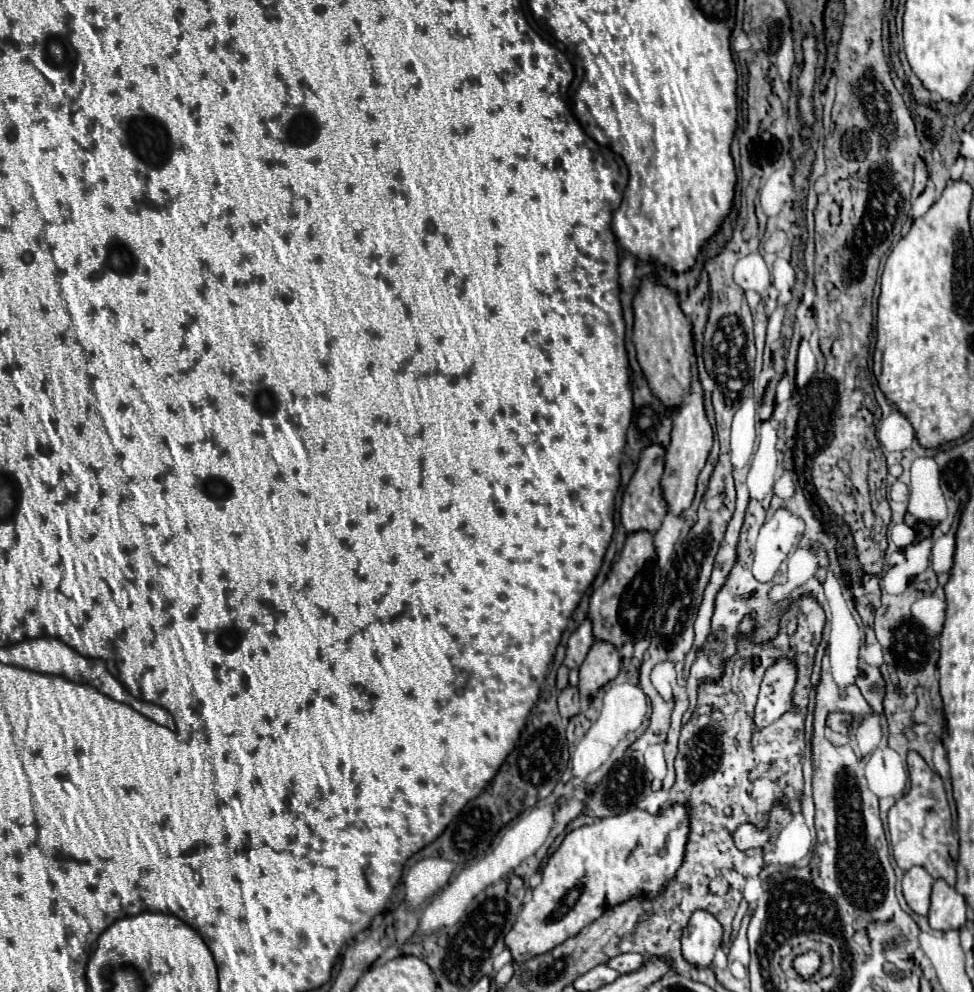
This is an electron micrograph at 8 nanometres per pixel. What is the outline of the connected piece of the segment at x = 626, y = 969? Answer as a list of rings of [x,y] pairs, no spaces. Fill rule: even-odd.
[[[624,953],[624,955],[618,955],[616,959],[608,961],[608,965],[612,969],[616,969],[618,973],[630,973],[636,967],[640,967],[642,963],[644,963],[644,957],[640,953]]]

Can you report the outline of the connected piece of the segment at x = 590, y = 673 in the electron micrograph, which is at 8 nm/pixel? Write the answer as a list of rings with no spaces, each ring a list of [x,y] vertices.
[[[598,639],[580,665],[580,695],[594,695],[602,685],[616,679],[620,665],[622,659],[618,647],[612,647],[612,643],[600,643]]]

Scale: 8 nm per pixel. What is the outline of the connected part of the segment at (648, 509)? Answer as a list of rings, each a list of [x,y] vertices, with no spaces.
[[[658,441],[644,447],[644,451],[640,453],[636,473],[632,475],[628,487],[624,489],[620,515],[622,515],[622,523],[624,523],[628,533],[634,533],[638,529],[648,529],[648,531],[656,533],[664,515],[666,515],[668,505],[666,505],[666,499],[664,499],[662,487],[660,487],[660,479],[662,479],[662,473],[664,473],[664,451],[666,451],[666,447]]]

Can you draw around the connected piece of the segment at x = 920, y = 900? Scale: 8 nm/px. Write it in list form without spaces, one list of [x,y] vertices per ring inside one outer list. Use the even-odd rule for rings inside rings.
[[[912,867],[904,873],[902,893],[904,893],[908,907],[918,915],[928,915],[932,881],[934,879],[922,867]]]

